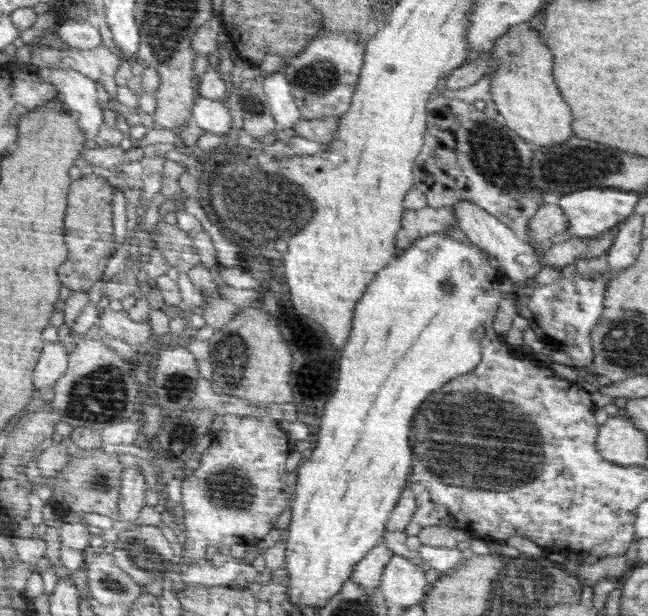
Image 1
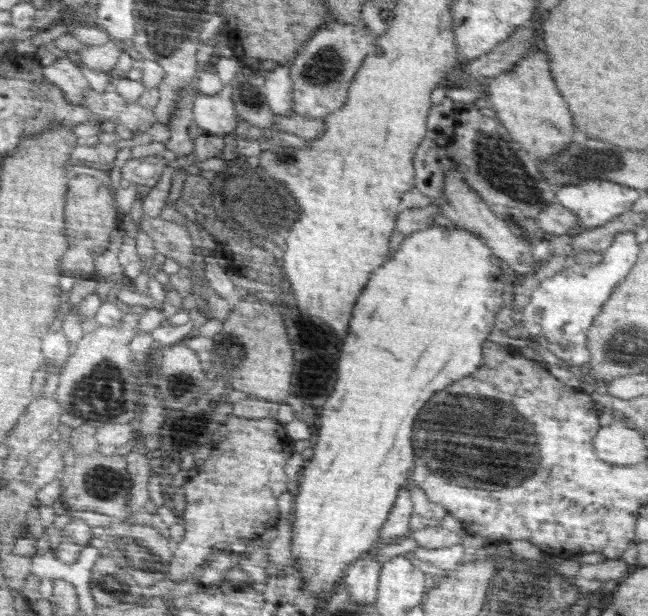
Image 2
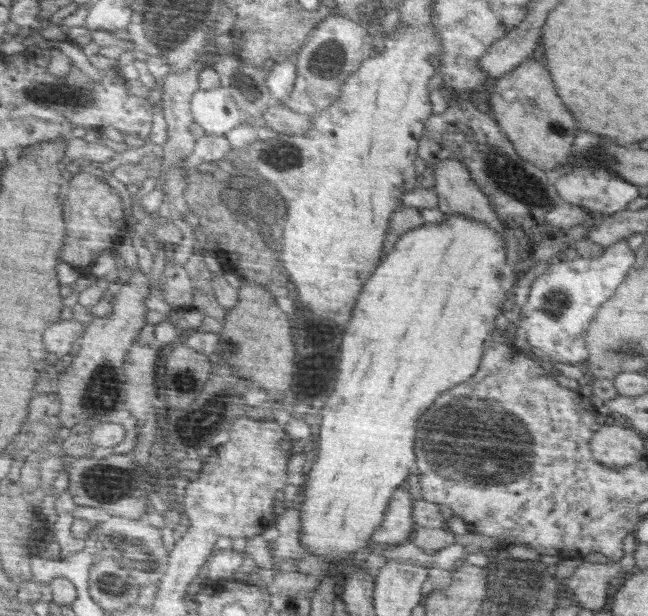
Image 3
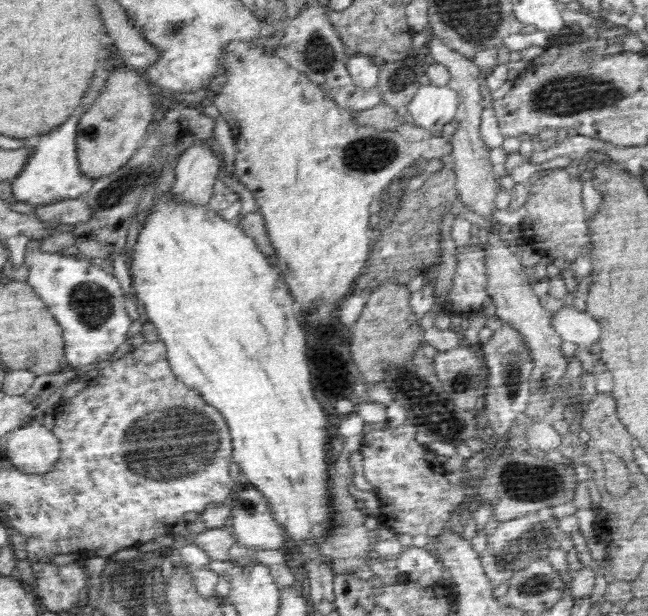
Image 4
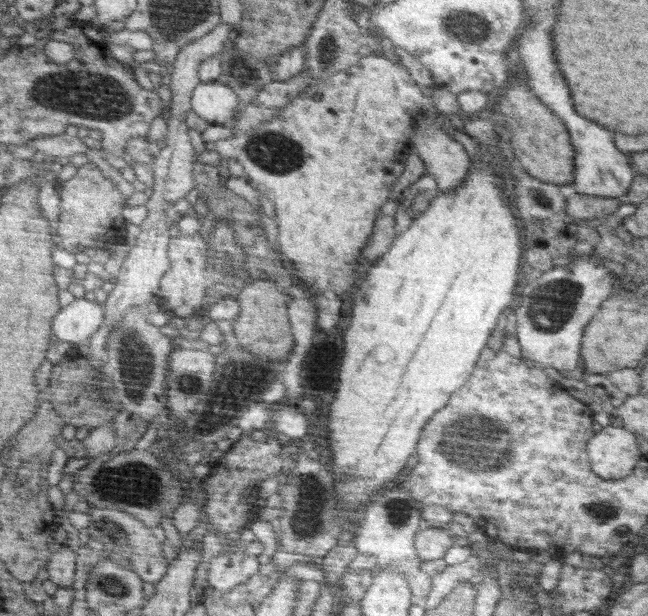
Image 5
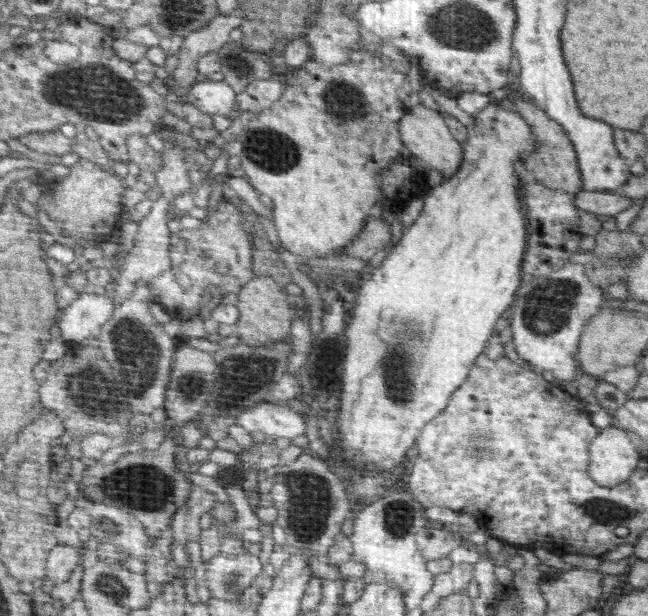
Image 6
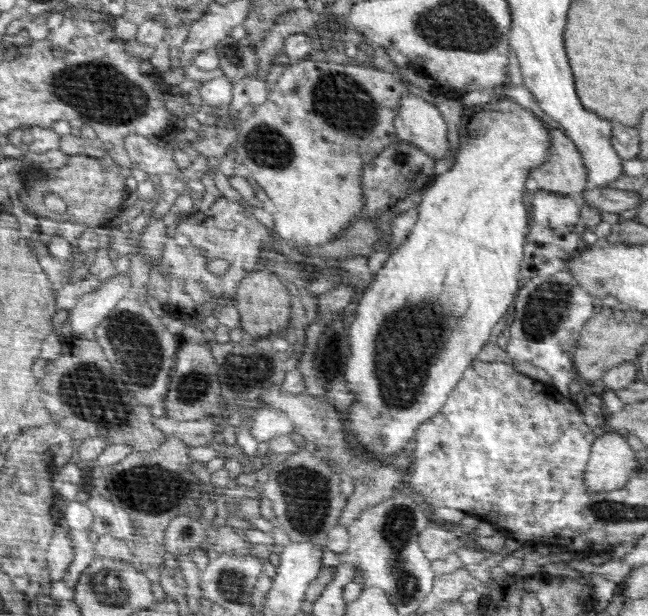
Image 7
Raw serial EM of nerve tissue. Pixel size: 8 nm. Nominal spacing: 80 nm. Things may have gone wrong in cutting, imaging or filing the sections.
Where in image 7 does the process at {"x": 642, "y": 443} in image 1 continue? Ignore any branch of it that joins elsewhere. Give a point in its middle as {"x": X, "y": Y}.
{"x": 612, "y": 462}

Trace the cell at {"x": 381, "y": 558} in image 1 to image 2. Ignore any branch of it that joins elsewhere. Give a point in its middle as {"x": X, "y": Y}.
{"x": 362, "y": 578}

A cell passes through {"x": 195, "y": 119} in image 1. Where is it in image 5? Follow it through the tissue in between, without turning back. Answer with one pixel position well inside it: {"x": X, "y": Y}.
{"x": 215, "y": 103}

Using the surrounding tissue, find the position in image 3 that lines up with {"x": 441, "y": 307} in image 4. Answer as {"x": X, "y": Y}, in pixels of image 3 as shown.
{"x": 206, "y": 307}

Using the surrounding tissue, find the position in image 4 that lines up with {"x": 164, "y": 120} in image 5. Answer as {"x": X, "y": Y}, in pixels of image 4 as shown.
{"x": 483, "y": 120}

